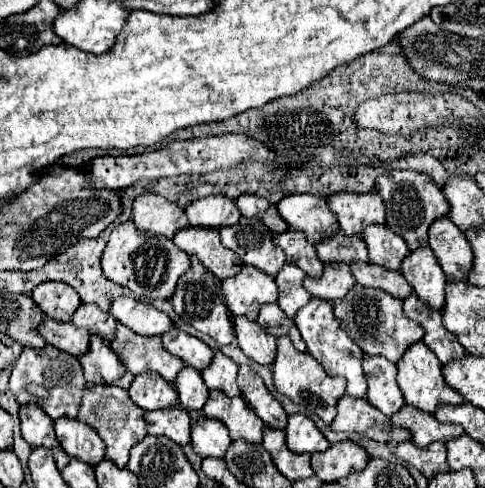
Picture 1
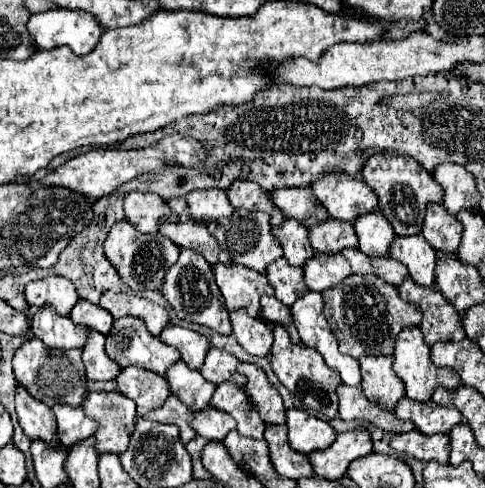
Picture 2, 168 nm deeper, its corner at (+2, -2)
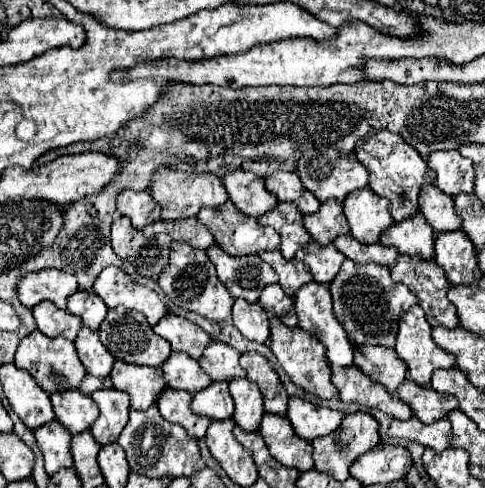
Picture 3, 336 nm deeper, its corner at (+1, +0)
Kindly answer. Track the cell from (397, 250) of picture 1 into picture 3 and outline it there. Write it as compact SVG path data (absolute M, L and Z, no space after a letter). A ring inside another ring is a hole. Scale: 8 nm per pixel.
M370 188L352 192L344 200L344 214L348 218L352 236L362 244L376 244L380 232L394 224L388 212L388 200L376 196Z

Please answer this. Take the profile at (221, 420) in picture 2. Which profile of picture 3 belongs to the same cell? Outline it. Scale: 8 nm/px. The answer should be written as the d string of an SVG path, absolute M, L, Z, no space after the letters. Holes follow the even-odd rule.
M212 382L192 398L192 412L210 420L228 420L234 412L234 402L228 392L228 382Z

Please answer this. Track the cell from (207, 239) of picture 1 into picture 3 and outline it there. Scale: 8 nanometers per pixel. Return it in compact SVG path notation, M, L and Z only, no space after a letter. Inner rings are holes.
M182 218L182 220L174 220L174 222L160 220L160 222L154 222L148 228L144 228L144 232L148 232L148 234L166 232L174 240L186 242L186 244L200 248L200 250L208 250L214 244L214 236L198 218Z

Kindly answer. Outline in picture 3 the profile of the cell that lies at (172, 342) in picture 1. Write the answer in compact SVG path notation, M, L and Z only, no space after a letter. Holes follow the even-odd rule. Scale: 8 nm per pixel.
M166 314L152 330L168 340L172 344L172 350L182 350L196 360L202 356L204 348L210 342L210 336L200 326L176 314Z

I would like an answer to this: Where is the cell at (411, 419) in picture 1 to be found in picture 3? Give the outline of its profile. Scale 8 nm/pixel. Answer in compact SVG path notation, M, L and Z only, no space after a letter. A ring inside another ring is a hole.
M406 380L398 388L398 396L402 402L406 402L414 416L420 418L424 424L438 422L448 416L448 412L458 408L458 400L448 394L440 394L432 388L420 388L412 380Z

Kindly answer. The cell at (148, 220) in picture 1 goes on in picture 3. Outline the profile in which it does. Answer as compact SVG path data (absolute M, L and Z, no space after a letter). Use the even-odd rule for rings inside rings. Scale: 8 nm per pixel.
M124 190L116 198L118 212L132 220L132 226L136 230L142 230L144 226L160 220L160 204L152 198L150 192L136 192L136 190Z

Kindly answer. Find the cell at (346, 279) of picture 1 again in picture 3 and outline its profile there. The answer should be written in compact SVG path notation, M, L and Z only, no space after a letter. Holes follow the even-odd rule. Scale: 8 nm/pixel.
M310 242L296 252L296 260L304 262L310 268L316 282L330 284L336 278L342 262L346 258L342 256L342 252L336 252L334 244L320 246L316 242Z

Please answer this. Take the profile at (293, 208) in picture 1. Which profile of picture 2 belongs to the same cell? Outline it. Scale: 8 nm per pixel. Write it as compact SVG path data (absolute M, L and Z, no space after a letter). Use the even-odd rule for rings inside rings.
M277 188L271 192L271 200L285 216L299 220L307 228L329 218L325 206L311 194L309 188Z

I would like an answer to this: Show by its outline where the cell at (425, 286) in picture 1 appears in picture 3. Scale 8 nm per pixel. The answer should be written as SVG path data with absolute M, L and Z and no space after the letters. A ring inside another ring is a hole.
M416 214L402 224L392 224L382 232L380 244L394 246L400 254L420 256L422 260L432 260L434 256L434 230L424 220L422 214Z

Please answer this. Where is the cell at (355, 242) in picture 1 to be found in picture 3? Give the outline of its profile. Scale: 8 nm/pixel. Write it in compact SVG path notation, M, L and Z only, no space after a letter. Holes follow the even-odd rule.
M328 200L320 206L316 214L304 216L304 228L318 244L332 244L336 236L350 234L346 216L342 212L342 204L336 200Z

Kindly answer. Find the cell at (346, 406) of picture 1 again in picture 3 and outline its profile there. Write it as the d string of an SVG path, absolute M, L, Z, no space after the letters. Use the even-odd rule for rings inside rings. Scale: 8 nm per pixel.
M356 366L334 370L332 382L338 388L342 402L356 402L370 410L380 410L394 420L412 418L408 404L404 404L396 394L388 394L378 382L372 382Z

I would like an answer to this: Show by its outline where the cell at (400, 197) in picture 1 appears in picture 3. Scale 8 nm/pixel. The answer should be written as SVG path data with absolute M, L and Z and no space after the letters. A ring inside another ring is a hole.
M380 130L380 132L360 140L360 144L356 144L354 154L356 154L358 162L364 164L366 170L370 172L370 176L368 176L370 190L376 192L378 196L384 196L390 202L390 214L392 214L394 222L402 222L408 216L414 216L418 212L420 188L424 184L434 184L436 174L428 168L426 160L410 144L406 144L398 134Z

